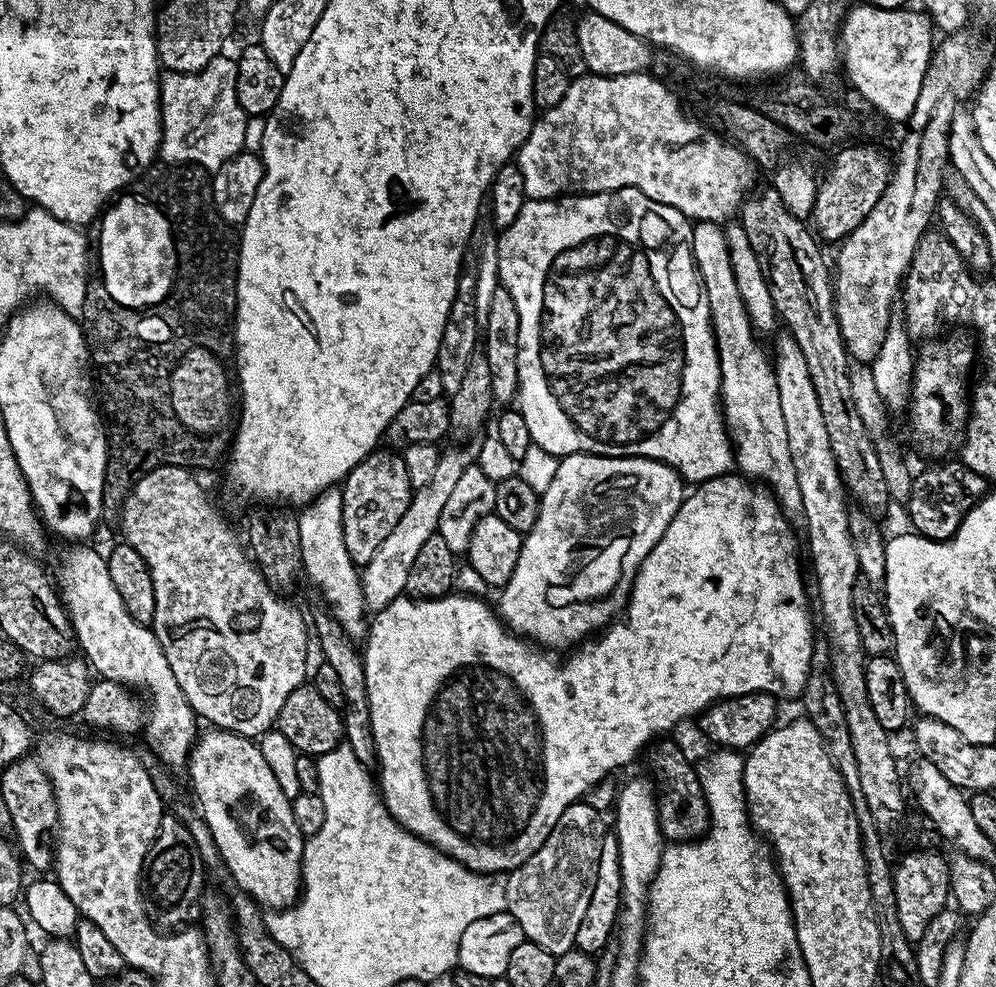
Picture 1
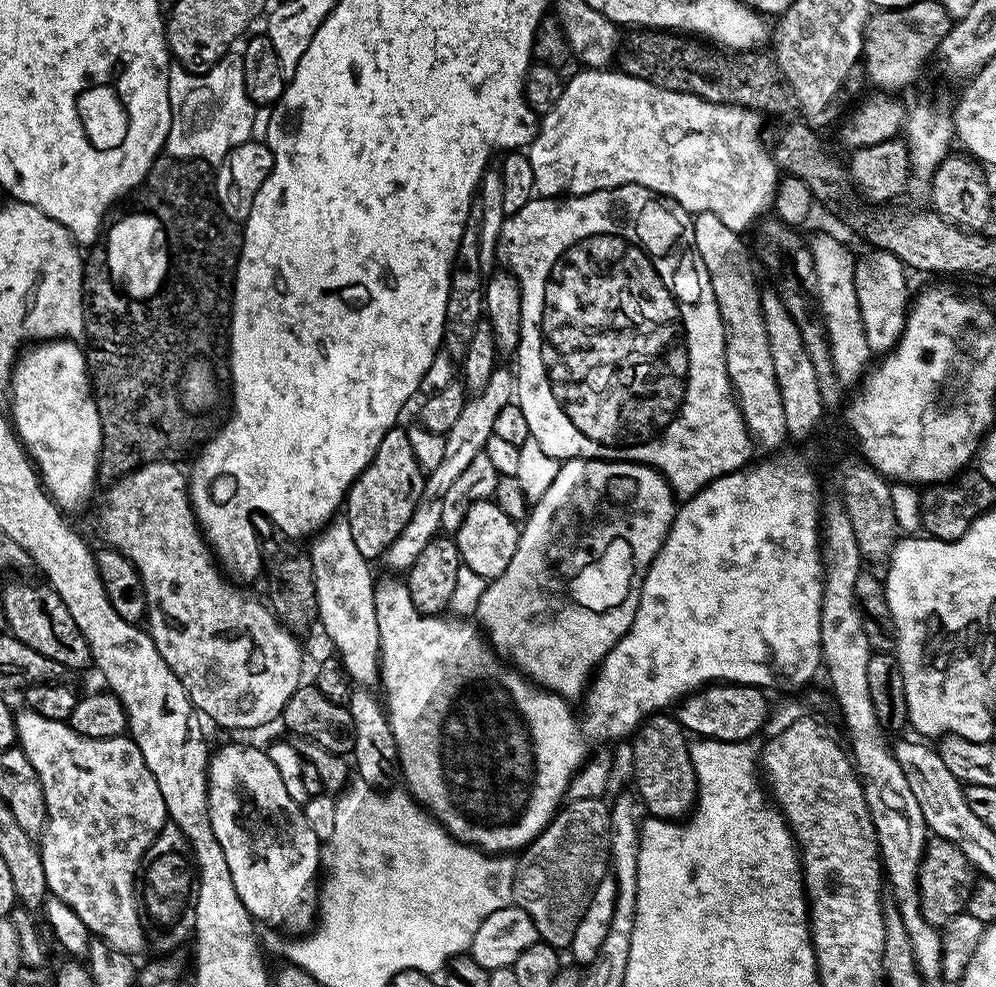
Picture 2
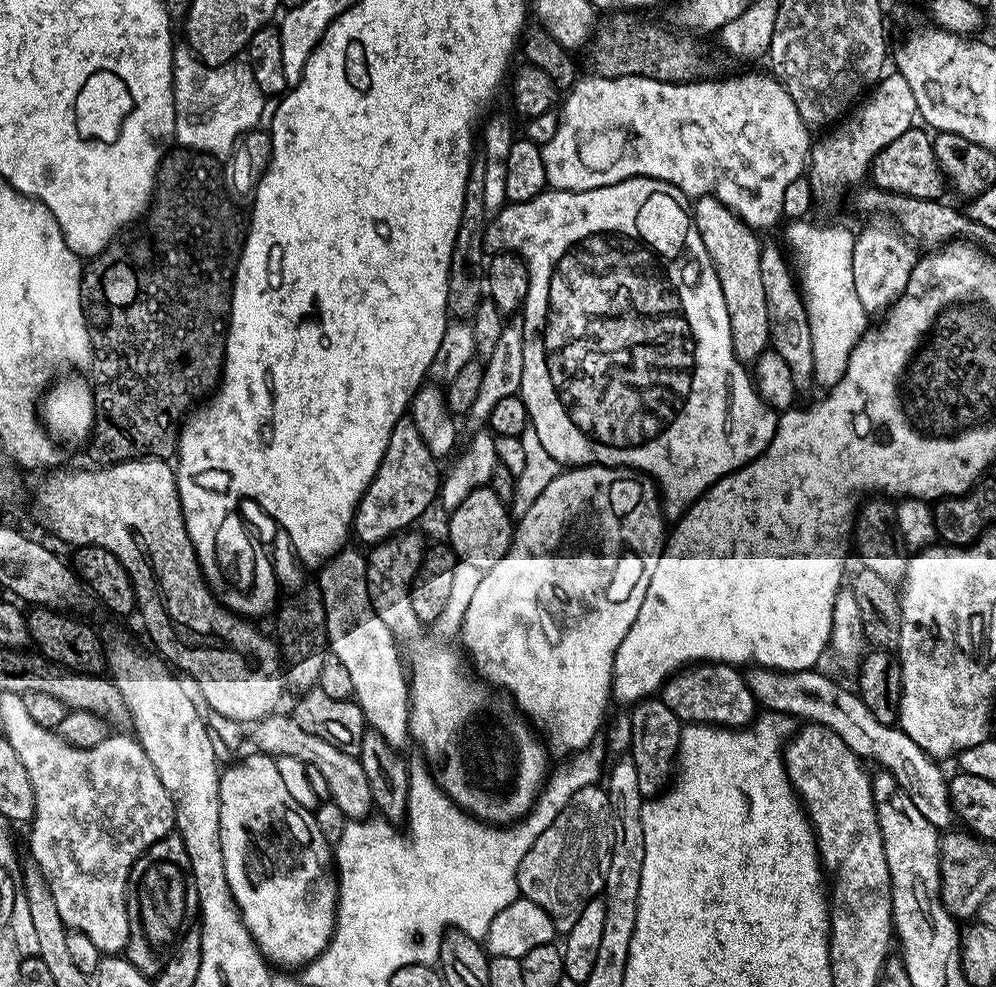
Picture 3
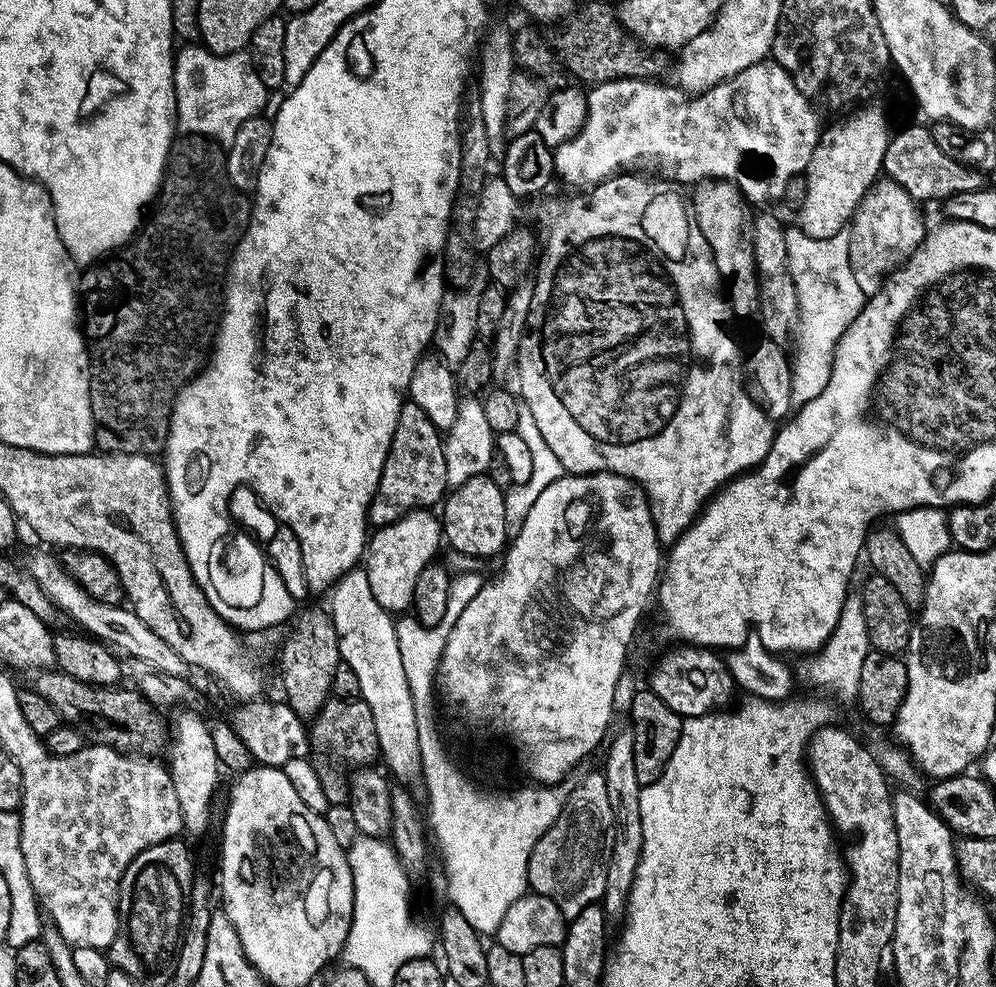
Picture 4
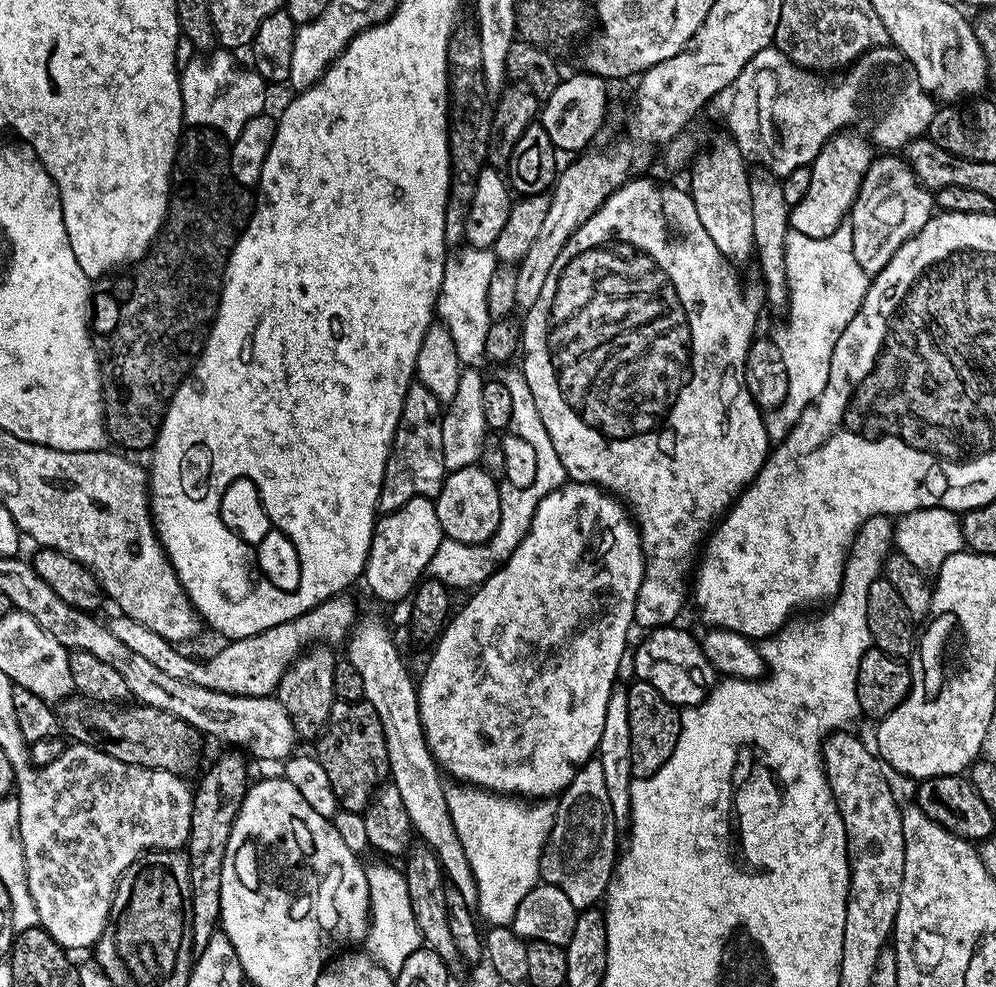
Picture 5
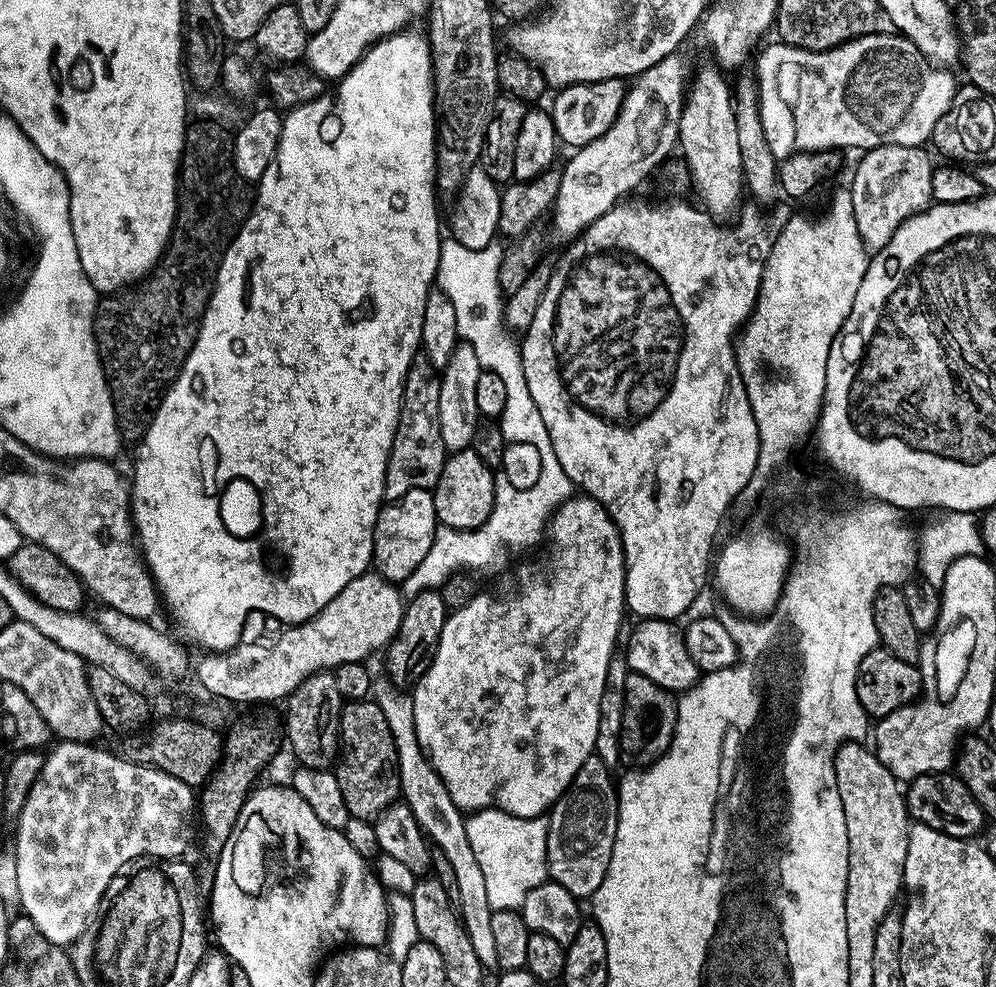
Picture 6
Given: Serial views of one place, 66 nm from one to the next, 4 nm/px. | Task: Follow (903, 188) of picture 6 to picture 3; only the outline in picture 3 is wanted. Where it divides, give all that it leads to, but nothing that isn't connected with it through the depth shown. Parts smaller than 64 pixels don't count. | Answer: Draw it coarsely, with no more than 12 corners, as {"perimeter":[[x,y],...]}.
{"perimeter":[[897,229],[856,236],[854,290],[869,314],[901,296],[918,259]]}

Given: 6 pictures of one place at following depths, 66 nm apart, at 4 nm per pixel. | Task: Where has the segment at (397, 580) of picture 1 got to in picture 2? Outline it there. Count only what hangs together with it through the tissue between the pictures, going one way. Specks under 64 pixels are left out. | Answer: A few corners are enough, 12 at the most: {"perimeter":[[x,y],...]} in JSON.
{"perimeter":[[498,366],[443,435],[442,462],[383,563],[407,573],[441,531],[454,481],[483,452],[515,371]]}

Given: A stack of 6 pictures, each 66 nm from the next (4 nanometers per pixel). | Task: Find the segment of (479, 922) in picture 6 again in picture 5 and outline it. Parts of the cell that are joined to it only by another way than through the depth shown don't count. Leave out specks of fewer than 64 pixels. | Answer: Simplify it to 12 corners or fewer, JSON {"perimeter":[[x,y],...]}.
{"perimeter":[[380,624],[346,658],[378,710],[412,831],[469,906],[476,879],[422,730],[417,681]]}

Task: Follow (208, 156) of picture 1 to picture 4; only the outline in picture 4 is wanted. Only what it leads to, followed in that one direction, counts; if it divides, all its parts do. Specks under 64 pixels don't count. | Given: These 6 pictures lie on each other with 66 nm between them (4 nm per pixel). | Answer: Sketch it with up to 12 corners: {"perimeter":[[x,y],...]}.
{"perimeter":[[245,51],[173,59],[177,129],[227,148],[265,111]]}

